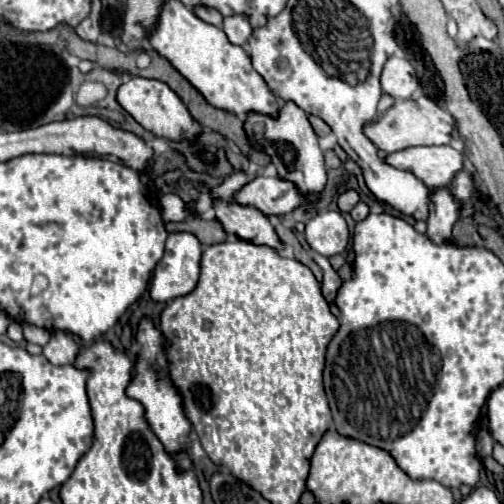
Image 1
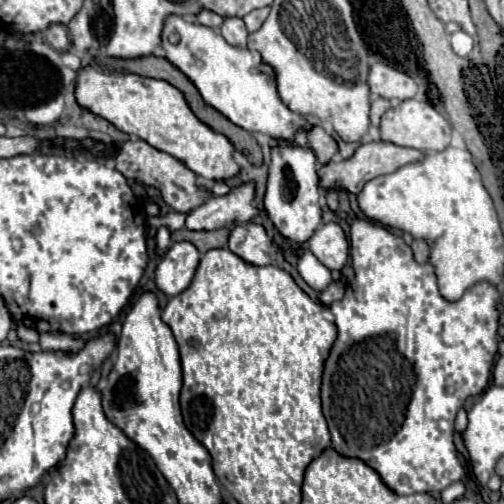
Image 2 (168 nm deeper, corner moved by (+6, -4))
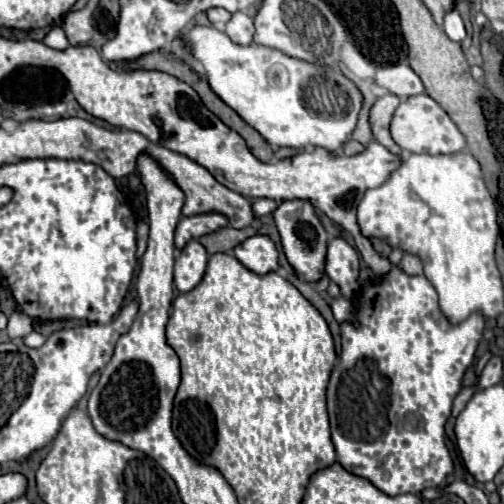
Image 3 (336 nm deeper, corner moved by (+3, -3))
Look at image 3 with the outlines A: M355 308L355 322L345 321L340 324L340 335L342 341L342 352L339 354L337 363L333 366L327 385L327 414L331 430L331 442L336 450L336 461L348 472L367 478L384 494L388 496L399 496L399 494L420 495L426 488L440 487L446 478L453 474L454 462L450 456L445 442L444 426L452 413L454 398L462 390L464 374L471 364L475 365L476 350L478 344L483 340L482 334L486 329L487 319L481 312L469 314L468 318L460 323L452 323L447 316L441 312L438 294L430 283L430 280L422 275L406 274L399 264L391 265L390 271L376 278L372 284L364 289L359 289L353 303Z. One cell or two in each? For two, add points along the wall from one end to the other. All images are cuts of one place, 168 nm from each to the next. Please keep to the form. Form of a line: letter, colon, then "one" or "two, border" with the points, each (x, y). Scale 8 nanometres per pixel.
A: one

